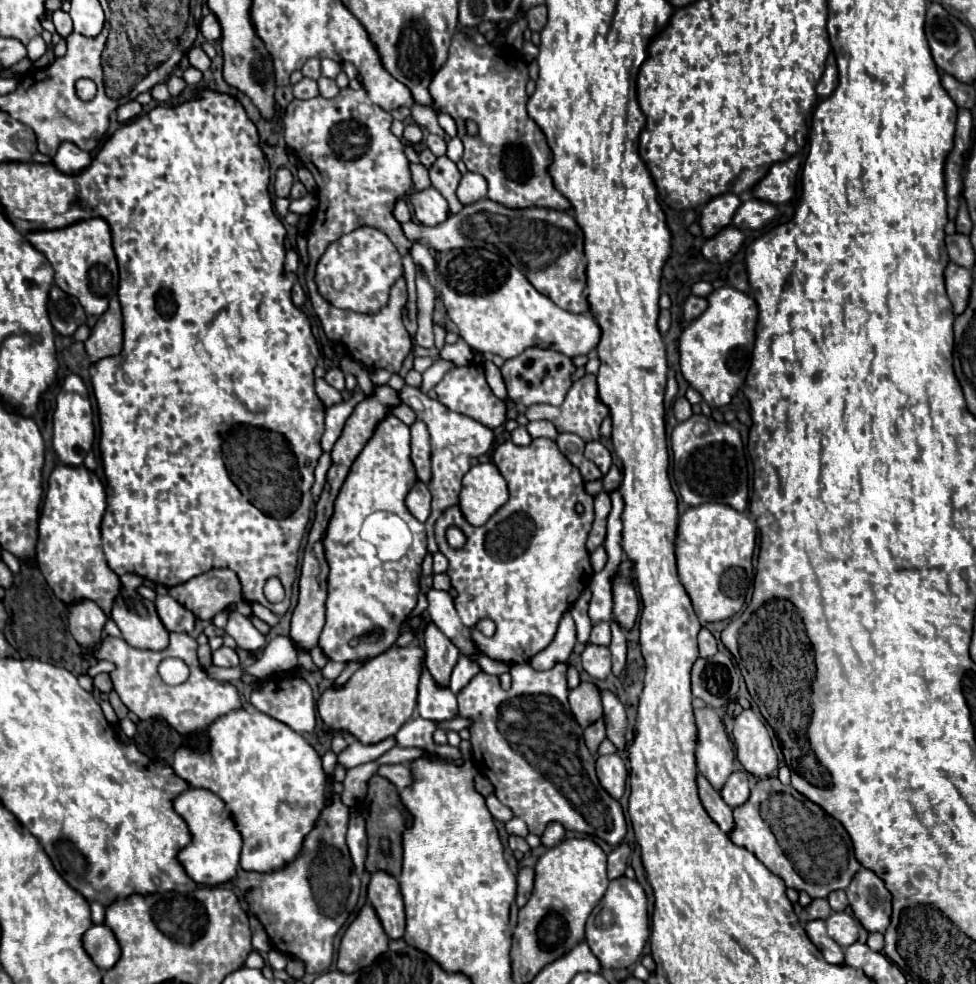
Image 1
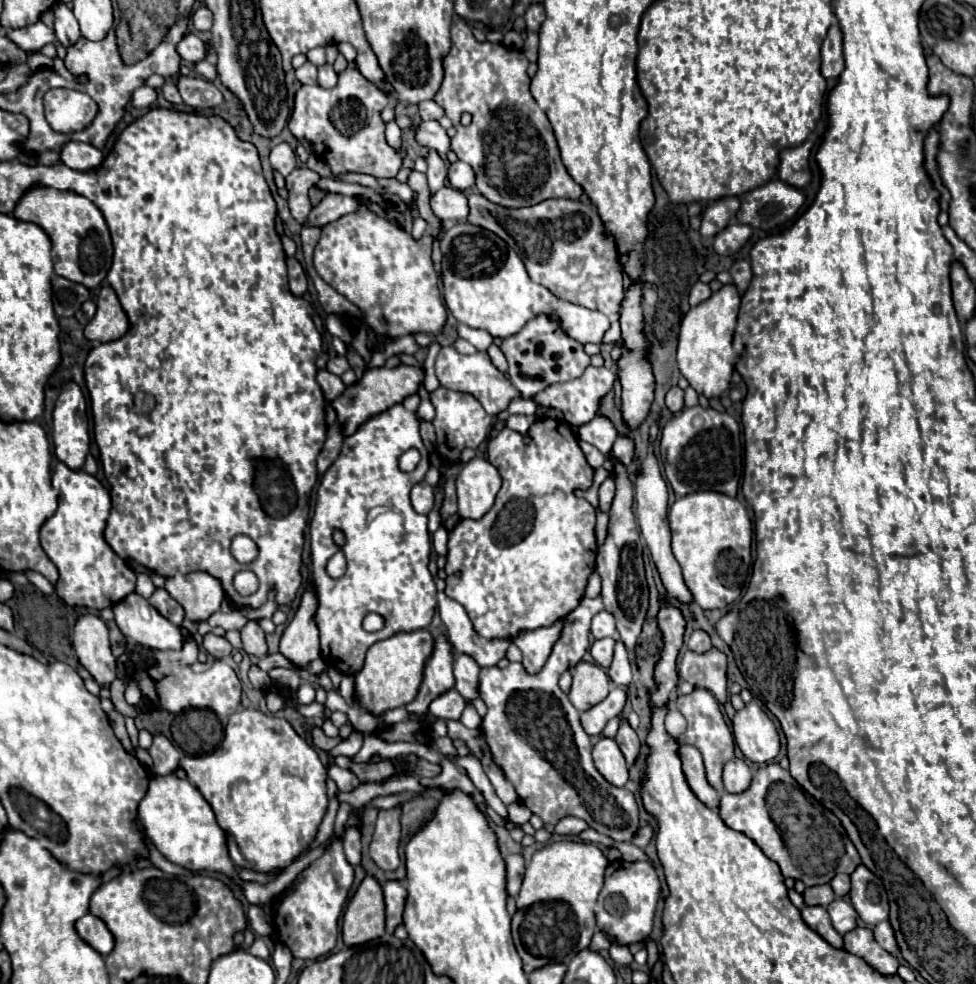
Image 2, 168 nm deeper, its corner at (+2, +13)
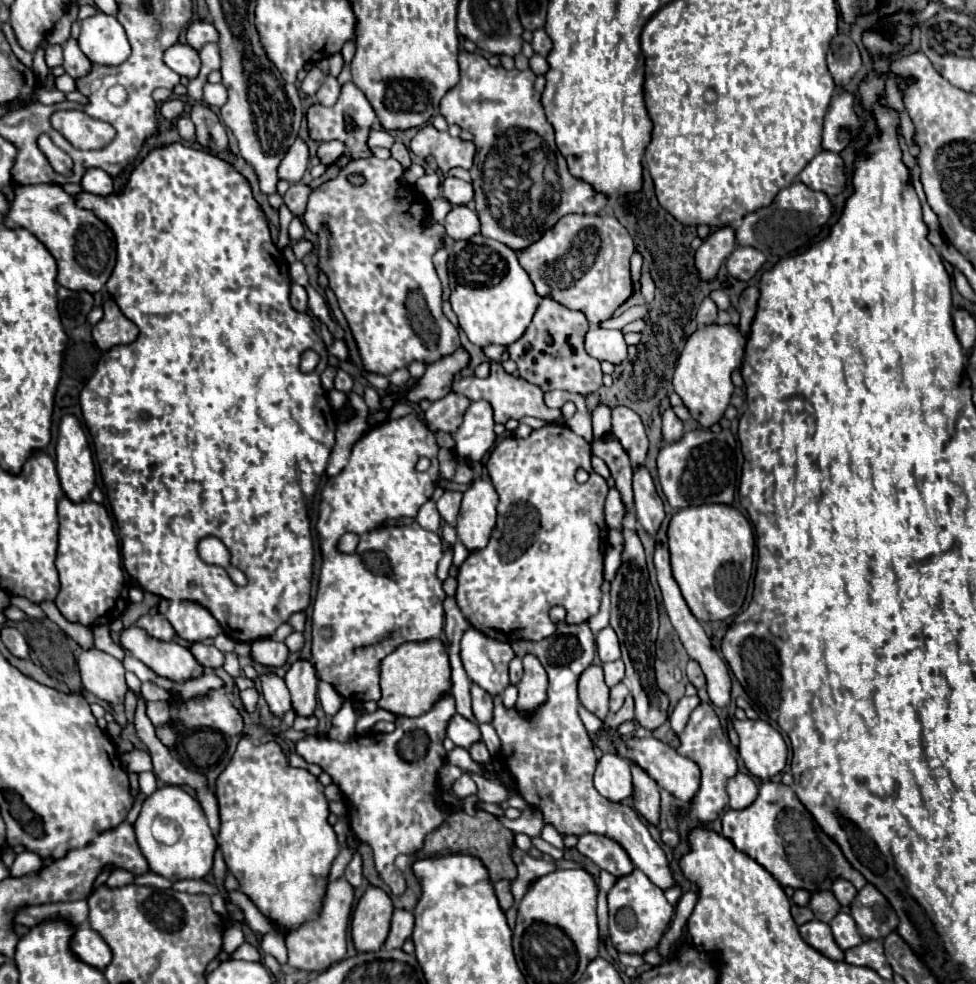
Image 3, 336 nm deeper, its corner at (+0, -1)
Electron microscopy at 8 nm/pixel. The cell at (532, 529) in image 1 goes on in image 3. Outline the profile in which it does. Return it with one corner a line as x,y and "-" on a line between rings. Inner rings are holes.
546,424
534,430
526,440
504,438
486,462
490,480
500,496
498,524
490,542
482,550
472,550
464,564
458,568
456,604
472,628
500,642
518,640
544,640
554,634
548,610
552,606
566,608
566,622
580,624
594,616
600,608
602,584
602,558
606,546
604,500
608,494
606,480
590,468
590,444
566,426
-
586,468
590,478
584,484
576,482
576,470

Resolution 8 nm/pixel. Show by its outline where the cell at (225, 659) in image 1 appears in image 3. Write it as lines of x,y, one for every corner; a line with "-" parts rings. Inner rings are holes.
192,644
190,652
194,658
204,666
204,668
220,668
224,666
224,654
216,646
206,646
206,644

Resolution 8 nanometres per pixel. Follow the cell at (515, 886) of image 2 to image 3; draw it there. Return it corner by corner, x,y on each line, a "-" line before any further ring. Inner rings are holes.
498,880
494,884
496,888
496,896
498,896
498,902
500,902
500,908
502,910
508,910
514,906
514,896
512,896
512,890
510,890
510,880

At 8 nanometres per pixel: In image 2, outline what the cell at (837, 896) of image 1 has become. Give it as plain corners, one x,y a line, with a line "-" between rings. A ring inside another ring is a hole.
848,874
834,876
832,882
830,882
830,886
832,886
834,894
836,894
838,898
842,898
842,896
846,896
846,894
850,892
850,876
848,876

